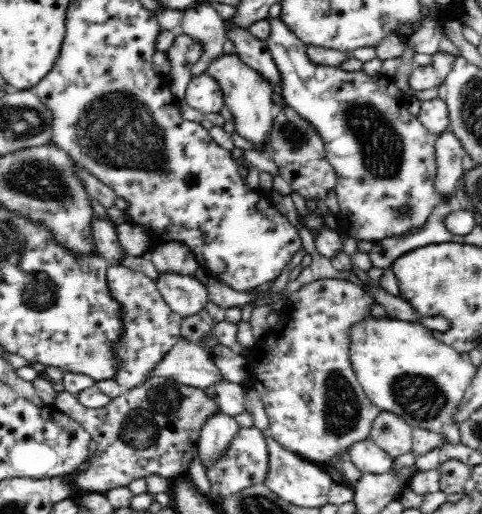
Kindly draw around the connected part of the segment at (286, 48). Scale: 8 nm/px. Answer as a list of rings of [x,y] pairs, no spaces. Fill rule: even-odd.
[[[268,18],[271,21],[271,32],[265,41],[279,71],[278,92],[285,97],[287,105],[299,111],[317,129],[324,142],[327,159],[337,173],[334,192],[340,206],[337,218],[341,231],[363,242],[375,243],[405,236],[407,232],[425,225],[440,201],[439,191],[434,185],[437,178],[436,134],[426,130],[419,119],[409,113],[411,96],[395,84],[394,76],[381,72],[371,75],[365,71],[346,71],[341,67],[313,62],[302,40],[278,18]],[[406,204],[411,207],[411,214],[404,218],[396,210]]]

